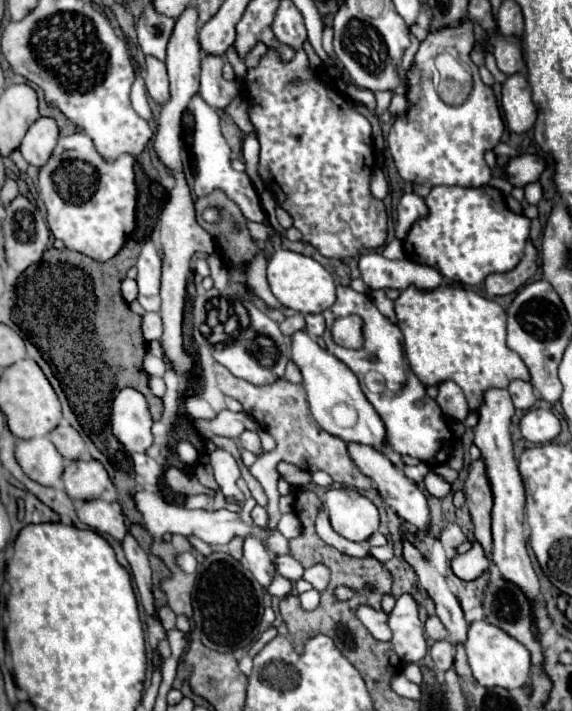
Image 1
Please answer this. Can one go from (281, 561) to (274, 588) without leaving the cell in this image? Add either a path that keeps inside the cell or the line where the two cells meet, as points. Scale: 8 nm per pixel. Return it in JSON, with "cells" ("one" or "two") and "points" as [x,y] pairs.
{"cells":"two","points":[[277,573],[280,573],[282,576],[284,576],[284,578],[291,580],[291,583],[294,584]]}

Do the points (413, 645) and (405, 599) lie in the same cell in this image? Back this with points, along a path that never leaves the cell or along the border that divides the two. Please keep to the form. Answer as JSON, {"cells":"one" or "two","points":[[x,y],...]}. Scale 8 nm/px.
{"cells":"one","points":[[412,617]]}

